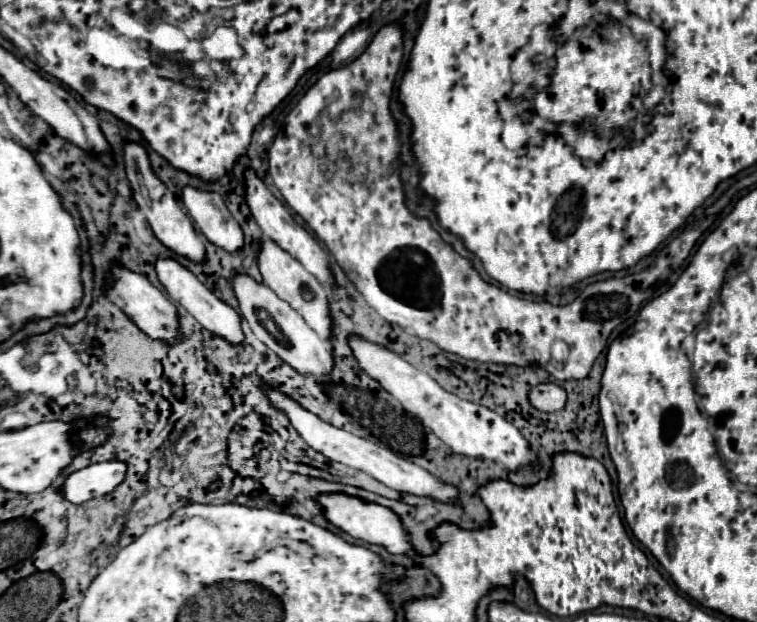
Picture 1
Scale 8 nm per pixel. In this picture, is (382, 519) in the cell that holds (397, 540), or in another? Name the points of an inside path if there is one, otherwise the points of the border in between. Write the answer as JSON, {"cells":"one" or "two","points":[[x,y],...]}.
{"cells":"one","points":[[391,529]]}

